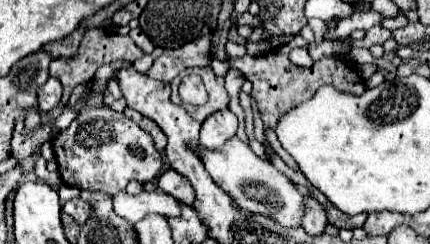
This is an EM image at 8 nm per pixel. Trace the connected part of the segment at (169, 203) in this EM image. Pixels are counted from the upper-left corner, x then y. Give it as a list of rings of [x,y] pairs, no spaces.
[[[120,192],[116,196],[112,196],[114,202],[114,212],[122,218],[126,218],[130,224],[140,222],[140,218],[144,218],[144,214],[162,214],[162,216],[178,216],[180,208],[178,202],[164,192],[142,192],[142,194],[126,194]]]

